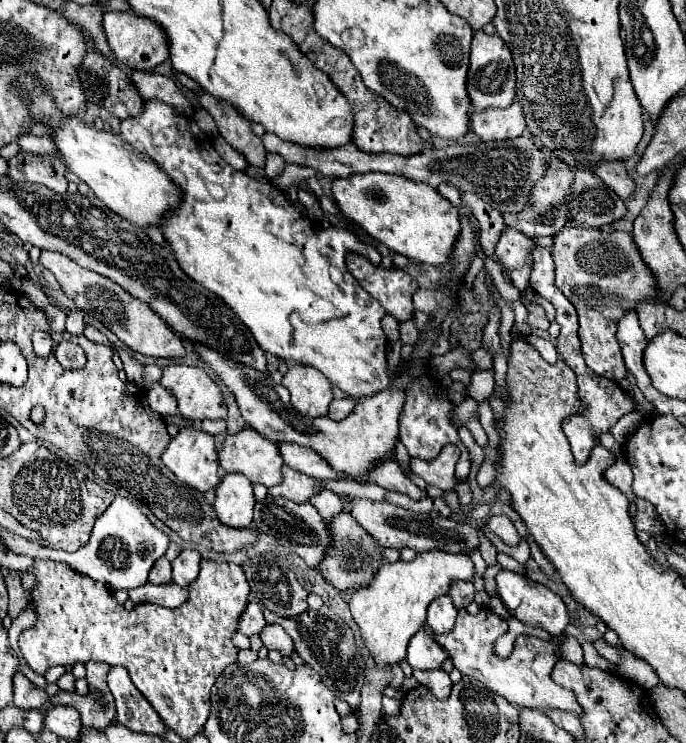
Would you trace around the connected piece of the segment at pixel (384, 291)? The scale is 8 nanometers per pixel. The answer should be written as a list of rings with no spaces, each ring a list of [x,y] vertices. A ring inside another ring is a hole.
[[[349,253],[345,263],[347,271],[357,277],[357,283],[397,321],[407,321],[413,317],[413,293],[419,285],[409,273],[395,267],[385,269],[381,265],[373,265],[359,253]]]

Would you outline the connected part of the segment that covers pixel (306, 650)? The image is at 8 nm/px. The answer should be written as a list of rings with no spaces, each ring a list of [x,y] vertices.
[[[323,605],[321,609],[309,609],[299,617],[279,617],[267,607],[263,607],[263,617],[267,623],[277,623],[287,631],[287,635],[295,643],[295,651],[299,653],[299,657],[321,675],[321,679],[335,693],[335,697],[349,703],[351,713],[357,717],[361,705],[361,685],[365,681],[365,675],[361,671],[365,669],[365,661],[357,651],[351,627],[341,617],[337,617],[327,605]]]

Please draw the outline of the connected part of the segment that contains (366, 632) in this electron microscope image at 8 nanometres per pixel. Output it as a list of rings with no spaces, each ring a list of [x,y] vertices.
[[[423,551],[413,561],[385,563],[373,575],[369,585],[351,595],[349,607],[355,623],[361,629],[363,641],[377,665],[395,665],[405,659],[409,639],[423,627],[427,607],[439,595],[449,593],[451,581],[473,581],[475,565],[465,553]]]

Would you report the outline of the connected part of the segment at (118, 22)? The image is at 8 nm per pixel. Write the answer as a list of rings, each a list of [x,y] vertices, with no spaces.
[[[107,11],[103,15],[103,29],[117,63],[125,71],[151,71],[169,59],[169,41],[163,27],[147,17],[139,17],[133,11]]]

